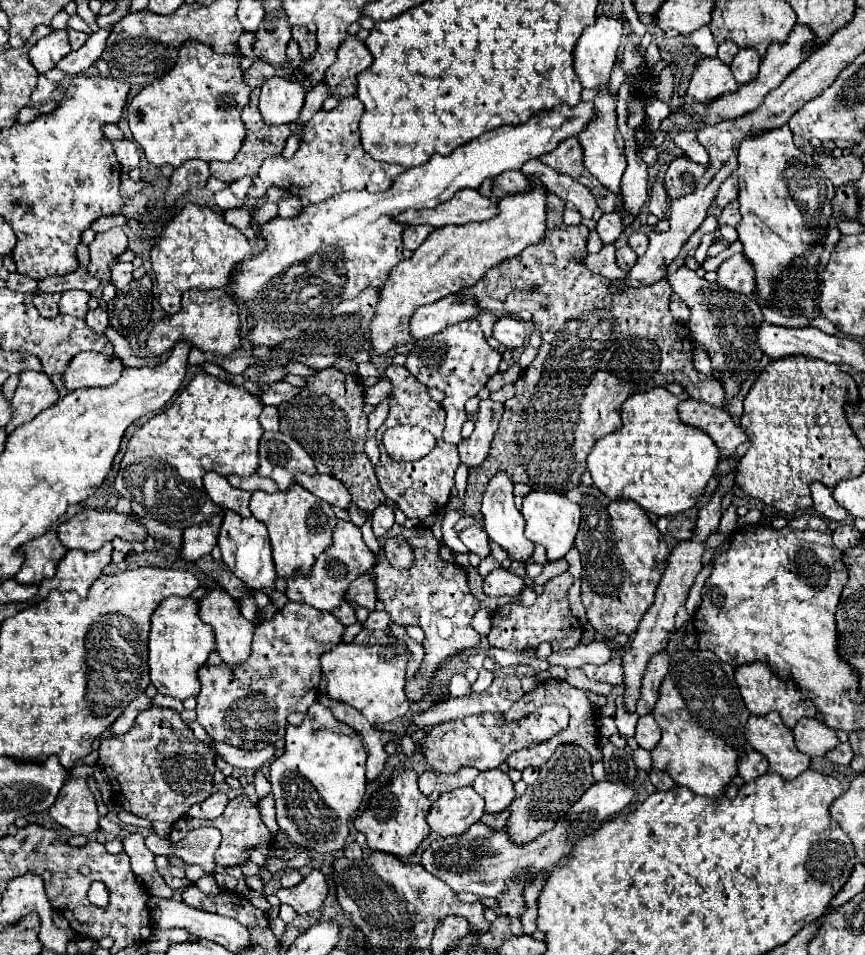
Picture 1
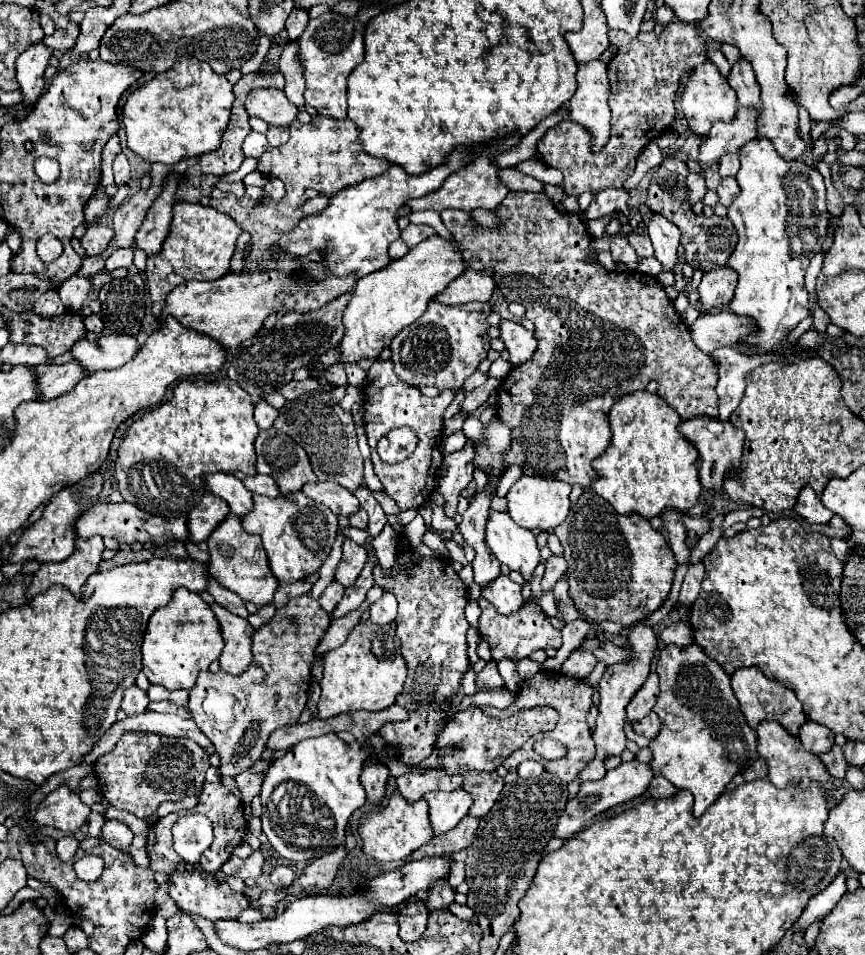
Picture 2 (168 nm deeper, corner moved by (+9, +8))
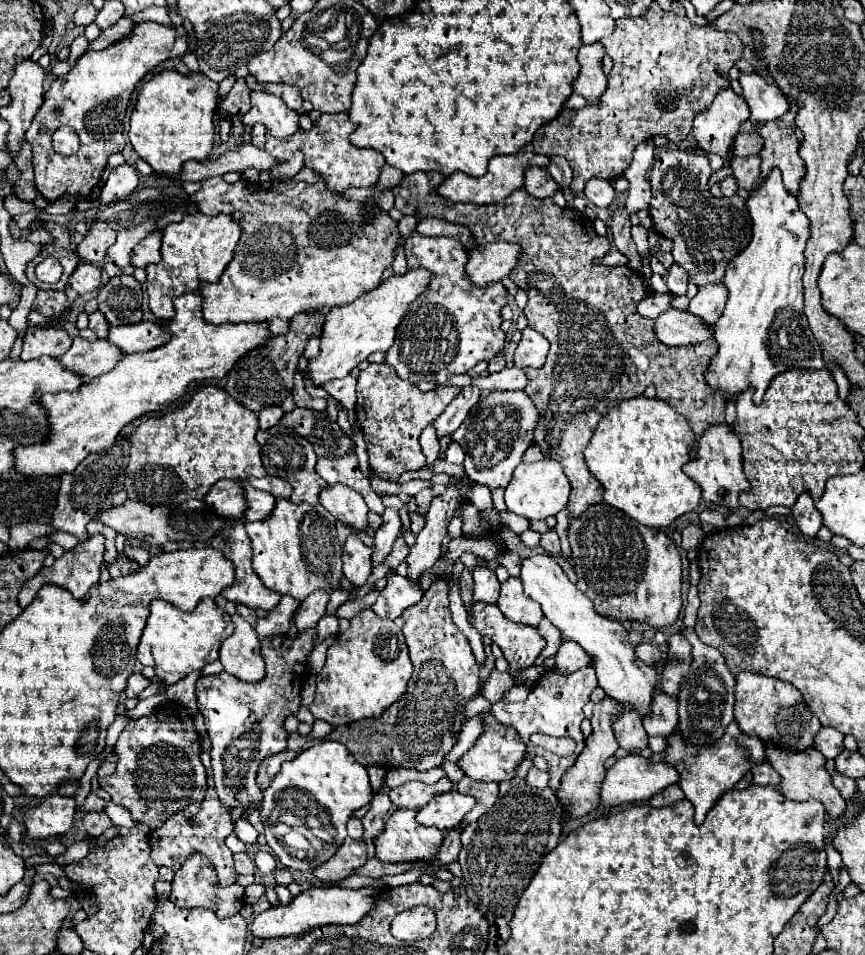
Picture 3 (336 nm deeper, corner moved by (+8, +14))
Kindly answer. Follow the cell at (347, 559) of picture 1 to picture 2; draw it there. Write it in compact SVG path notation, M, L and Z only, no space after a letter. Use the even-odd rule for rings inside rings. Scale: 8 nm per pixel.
M345 538L343 542L343 558L335 570L335 580L343 586L355 584L359 572L363 570L363 564L367 562L367 550L359 544L355 544L351 538Z

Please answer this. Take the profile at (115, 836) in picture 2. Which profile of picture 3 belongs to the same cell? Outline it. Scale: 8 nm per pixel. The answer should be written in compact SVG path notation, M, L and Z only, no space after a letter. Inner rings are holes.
M86 812L84 818L82 818L82 822L84 822L86 834L88 834L92 840L96 840L106 828L114 826L112 820L110 820L104 812Z

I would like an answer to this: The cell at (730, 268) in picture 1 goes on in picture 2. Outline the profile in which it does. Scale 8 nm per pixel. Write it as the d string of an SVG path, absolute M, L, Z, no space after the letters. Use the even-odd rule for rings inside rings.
M727 266L703 274L703 280L699 284L699 296L707 310L713 306L727 306L731 302L733 290L735 290L735 272L731 272Z

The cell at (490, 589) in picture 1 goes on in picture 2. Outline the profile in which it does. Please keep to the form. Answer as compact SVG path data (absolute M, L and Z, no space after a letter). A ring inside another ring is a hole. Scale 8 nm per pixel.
M497 576L495 580L491 580L487 584L487 588L483 588L483 598L487 598L499 614L511 614L515 610L521 608L523 604L523 596L521 596L521 586L511 582L509 576Z

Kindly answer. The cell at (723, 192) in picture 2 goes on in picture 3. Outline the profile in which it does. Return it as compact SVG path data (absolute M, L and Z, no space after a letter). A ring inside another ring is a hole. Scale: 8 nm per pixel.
M760 156L752 158L732 158L730 166L734 170L734 178L738 180L740 190L746 190L752 186L752 182L760 176Z

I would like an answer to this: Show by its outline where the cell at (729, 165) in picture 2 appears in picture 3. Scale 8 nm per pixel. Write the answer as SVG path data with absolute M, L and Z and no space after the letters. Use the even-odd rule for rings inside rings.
M738 134L734 142L734 156L754 156L760 152L762 144L764 142L760 142L756 134Z

